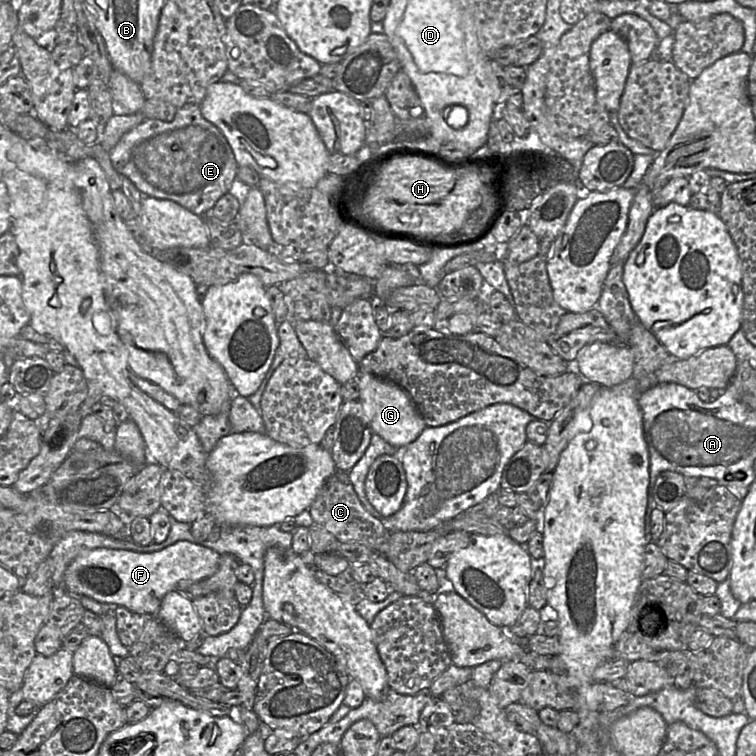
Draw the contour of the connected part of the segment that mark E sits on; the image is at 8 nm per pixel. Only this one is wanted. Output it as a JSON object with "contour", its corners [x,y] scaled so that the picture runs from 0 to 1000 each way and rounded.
{"contour":[[[261,138],[235,143],[226,160],[193,157],[163,179],[144,200],[144,206],[153,226],[168,234],[188,257],[230,266],[263,286],[278,283],[287,265],[303,254],[316,221],[300,184],[267,153]]]}

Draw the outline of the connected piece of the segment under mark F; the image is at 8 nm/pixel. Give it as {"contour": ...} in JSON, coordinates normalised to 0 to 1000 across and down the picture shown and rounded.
{"contour":[[[234,716],[206,730],[127,725],[108,729],[89,750],[83,779],[99,788],[163,802],[172,808],[208,815],[216,790],[225,782],[242,782],[288,753],[291,733],[263,718]]]}

